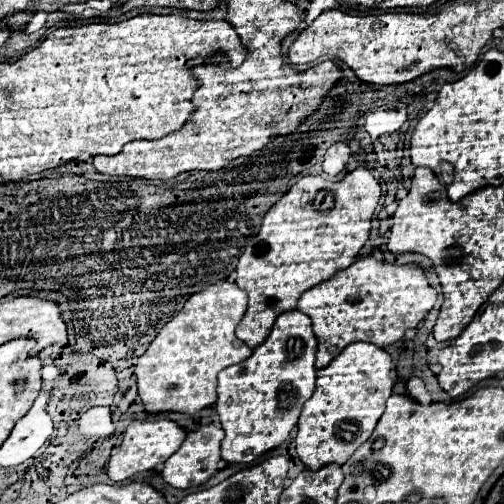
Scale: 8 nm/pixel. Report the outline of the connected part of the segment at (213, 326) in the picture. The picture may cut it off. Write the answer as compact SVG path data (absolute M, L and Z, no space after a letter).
M218 281L186 301L184 309L162 327L136 363L138 391L146 413L176 411L192 415L216 403L216 375L252 355L252 349L234 335L246 305L246 291L228 281Z

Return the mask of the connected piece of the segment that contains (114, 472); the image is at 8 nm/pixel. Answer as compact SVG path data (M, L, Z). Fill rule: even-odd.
M168 419L132 421L124 433L122 445L118 449L114 449L114 455L106 463L106 473L114 483L122 483L122 481L130 479L134 473L150 471L156 465L162 465L170 455L174 455L180 449L184 437L186 437L184 429L180 429L174 421L168 421Z

